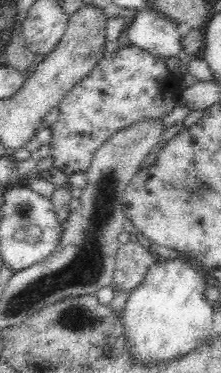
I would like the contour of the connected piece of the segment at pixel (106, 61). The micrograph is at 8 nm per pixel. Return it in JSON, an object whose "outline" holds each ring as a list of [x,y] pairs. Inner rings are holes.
{"outline":[[[133,45],[105,54],[56,107],[60,113],[51,127],[49,143],[53,168],[59,168],[67,176],[86,173],[95,151],[109,136],[137,121],[167,116],[177,106],[179,94],[171,92],[173,86],[165,61]]]}

